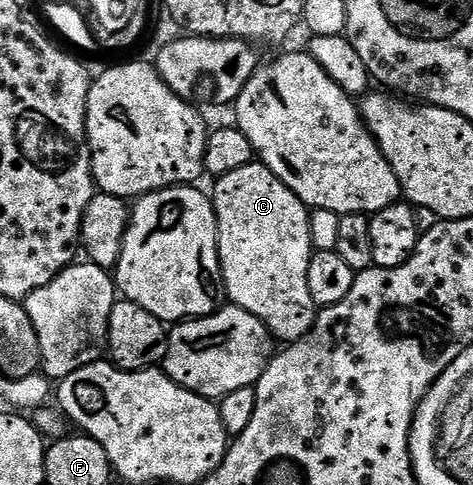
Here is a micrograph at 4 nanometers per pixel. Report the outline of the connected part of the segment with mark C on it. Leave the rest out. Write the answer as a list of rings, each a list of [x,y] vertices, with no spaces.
[[[251,163],[238,168],[236,171],[228,171],[228,175],[217,178],[213,184],[214,193],[212,192],[212,200],[214,203],[216,223],[218,224],[218,258],[220,259],[220,267],[222,268],[222,288],[225,296],[228,298],[229,304],[238,305],[244,311],[256,315],[256,319],[260,319],[264,322],[271,334],[273,334],[277,340],[279,337],[282,343],[298,341],[304,335],[308,335],[308,331],[314,325],[316,316],[316,306],[312,299],[312,291],[308,291],[308,267],[310,266],[310,258],[312,256],[310,232],[308,231],[310,209],[272,170],[261,163]]]

